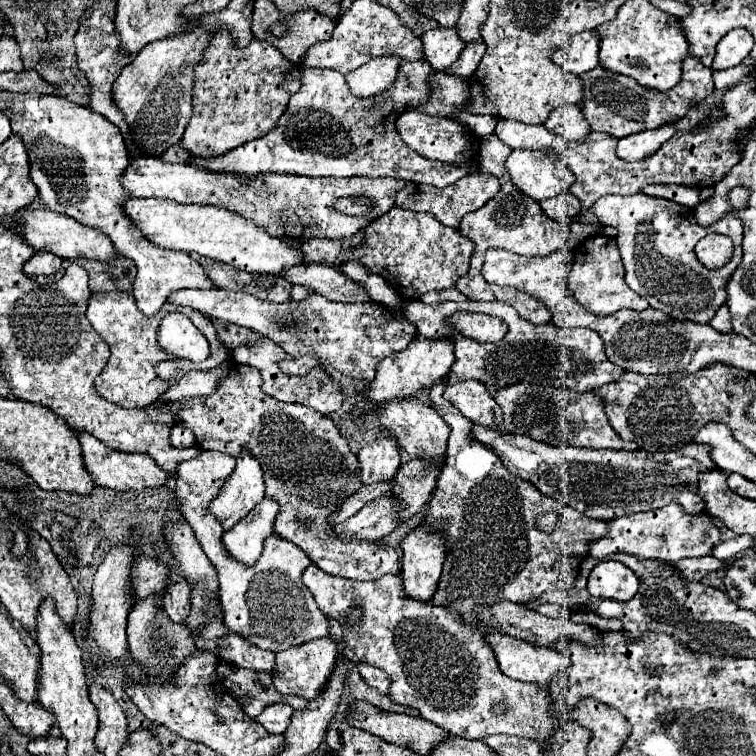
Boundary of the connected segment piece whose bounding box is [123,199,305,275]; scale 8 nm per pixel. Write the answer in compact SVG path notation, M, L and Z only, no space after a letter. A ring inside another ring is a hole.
M129 199L123 209L131 221L159 247L199 253L243 271L281 275L285 269L303 263L305 257L301 249L295 249L287 241L269 235L265 227L217 205L185 205L171 199Z

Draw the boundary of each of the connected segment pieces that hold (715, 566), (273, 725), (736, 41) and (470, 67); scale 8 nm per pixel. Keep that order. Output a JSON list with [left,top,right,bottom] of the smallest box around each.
[[673,555,727,581],[255,703,293,735],[713,29,753,69],[445,43,487,79]]

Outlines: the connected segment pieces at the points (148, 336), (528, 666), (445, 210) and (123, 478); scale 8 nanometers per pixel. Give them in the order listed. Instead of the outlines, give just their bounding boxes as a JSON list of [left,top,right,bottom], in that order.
[[87,291,171,408],[485,633,569,691],[395,171,501,227],[77,431,171,491]]

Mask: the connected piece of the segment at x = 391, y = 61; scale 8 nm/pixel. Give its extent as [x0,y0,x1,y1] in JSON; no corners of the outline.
[347,55,401,97]

